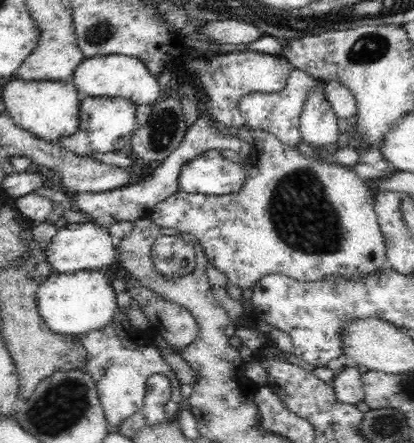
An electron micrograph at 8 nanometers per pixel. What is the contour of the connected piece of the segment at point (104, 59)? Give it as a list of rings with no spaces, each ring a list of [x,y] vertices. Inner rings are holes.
[[[95,56],[84,58],[75,68],[72,78],[80,100],[93,97],[124,98],[136,105],[154,105],[162,96],[161,86],[156,78],[140,59],[131,56]]]

